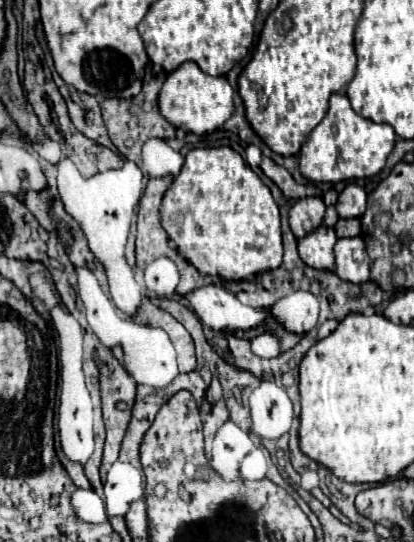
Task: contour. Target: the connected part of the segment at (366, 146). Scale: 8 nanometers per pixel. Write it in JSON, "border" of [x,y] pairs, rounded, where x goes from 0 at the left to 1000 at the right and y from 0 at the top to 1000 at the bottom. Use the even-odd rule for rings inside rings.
{"border":[[[804,173],[785,218],[742,251],[727,284],[722,314],[751,336],[824,336],[915,321],[954,269],[954,240],[940,229],[896,225],[853,207],[833,173]]]}

